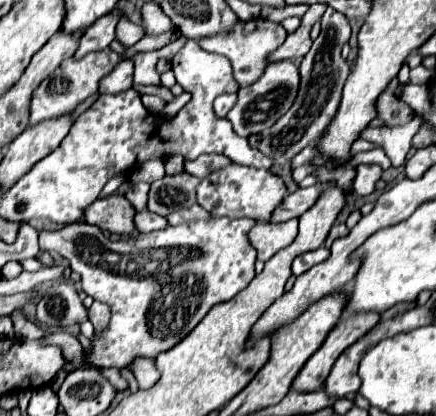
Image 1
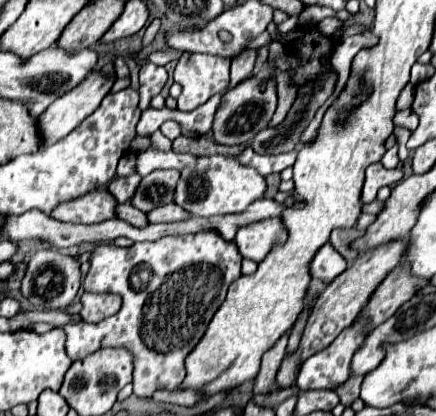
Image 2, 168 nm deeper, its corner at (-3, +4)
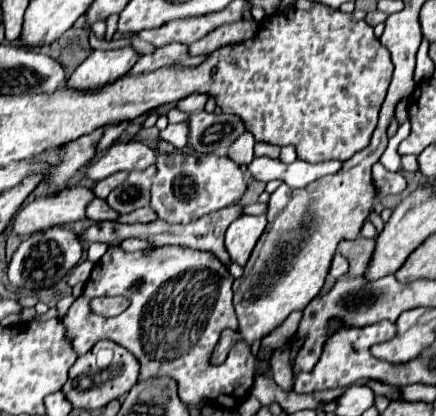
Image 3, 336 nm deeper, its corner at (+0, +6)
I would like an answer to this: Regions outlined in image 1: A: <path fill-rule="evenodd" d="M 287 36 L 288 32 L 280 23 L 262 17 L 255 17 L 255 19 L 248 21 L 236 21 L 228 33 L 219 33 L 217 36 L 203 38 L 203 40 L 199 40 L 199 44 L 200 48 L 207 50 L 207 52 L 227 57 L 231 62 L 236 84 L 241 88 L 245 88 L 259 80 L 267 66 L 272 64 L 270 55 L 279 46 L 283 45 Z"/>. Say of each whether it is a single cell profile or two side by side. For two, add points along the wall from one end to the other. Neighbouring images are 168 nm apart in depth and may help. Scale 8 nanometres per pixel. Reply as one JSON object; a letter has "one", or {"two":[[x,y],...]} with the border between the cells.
{"A":"one"}

